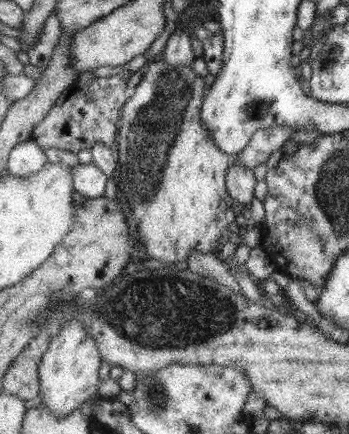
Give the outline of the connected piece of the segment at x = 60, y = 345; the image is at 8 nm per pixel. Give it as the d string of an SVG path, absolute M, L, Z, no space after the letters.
M72 317L62 325L58 336L49 342L47 352L42 356L38 366L38 382L42 405L52 412L54 418L66 418L74 410L98 395L99 369L102 360L96 348L96 342L82 328L80 319Z

